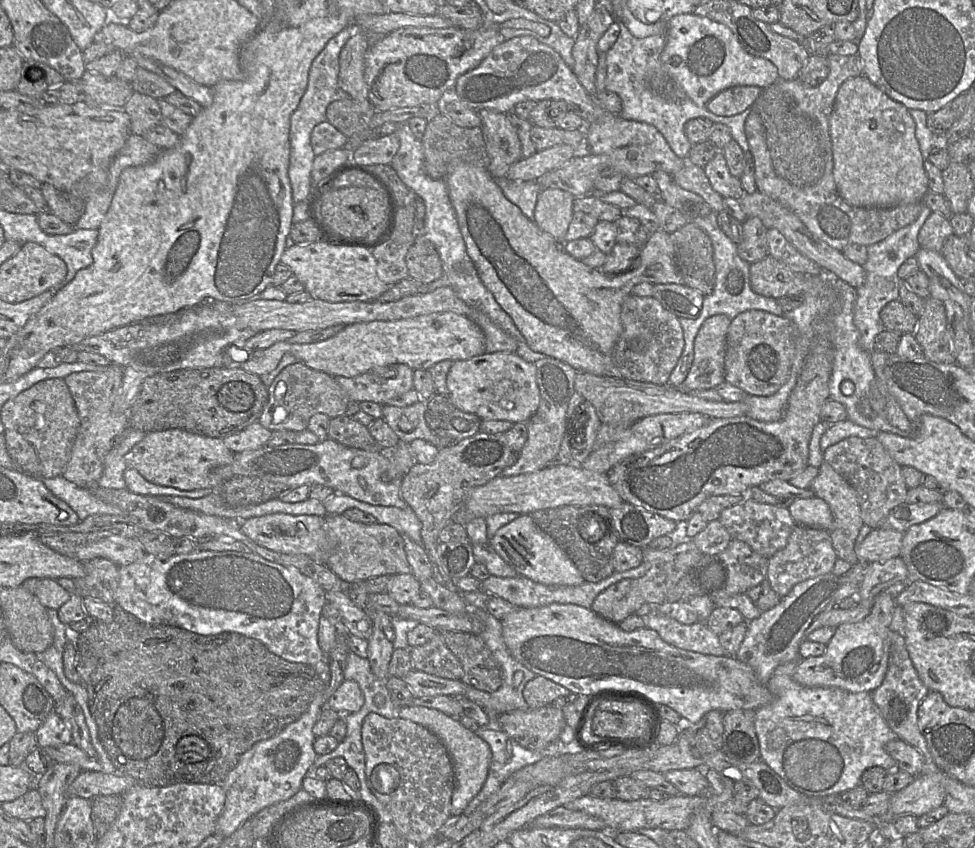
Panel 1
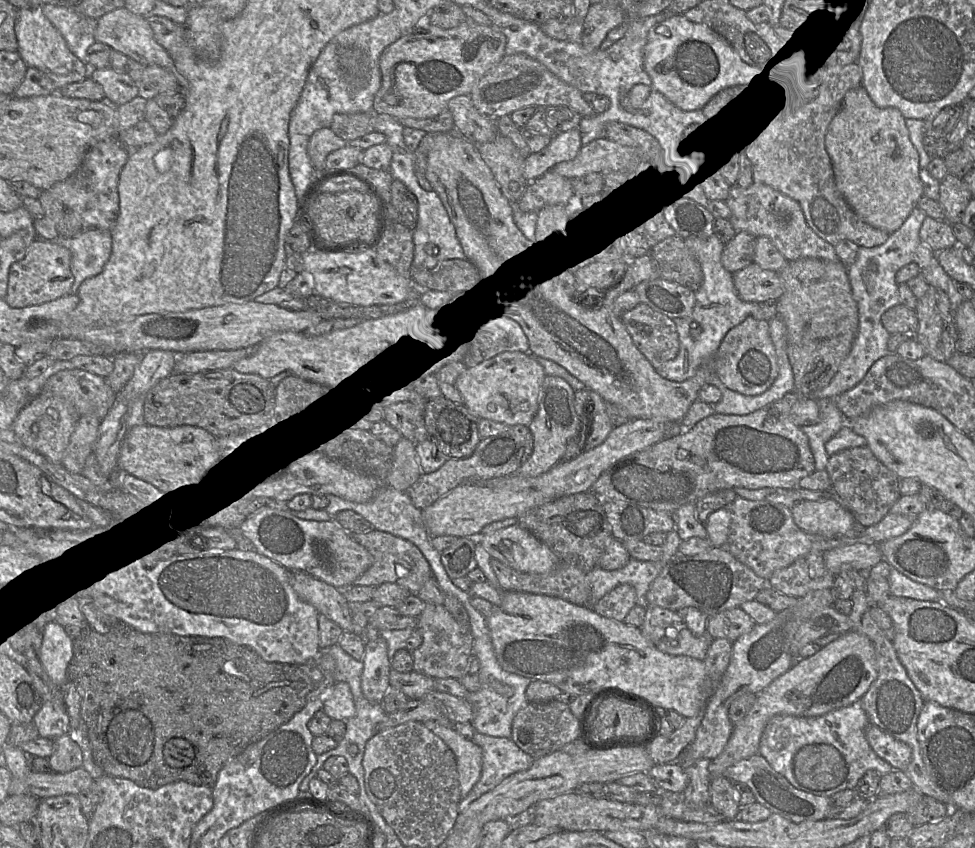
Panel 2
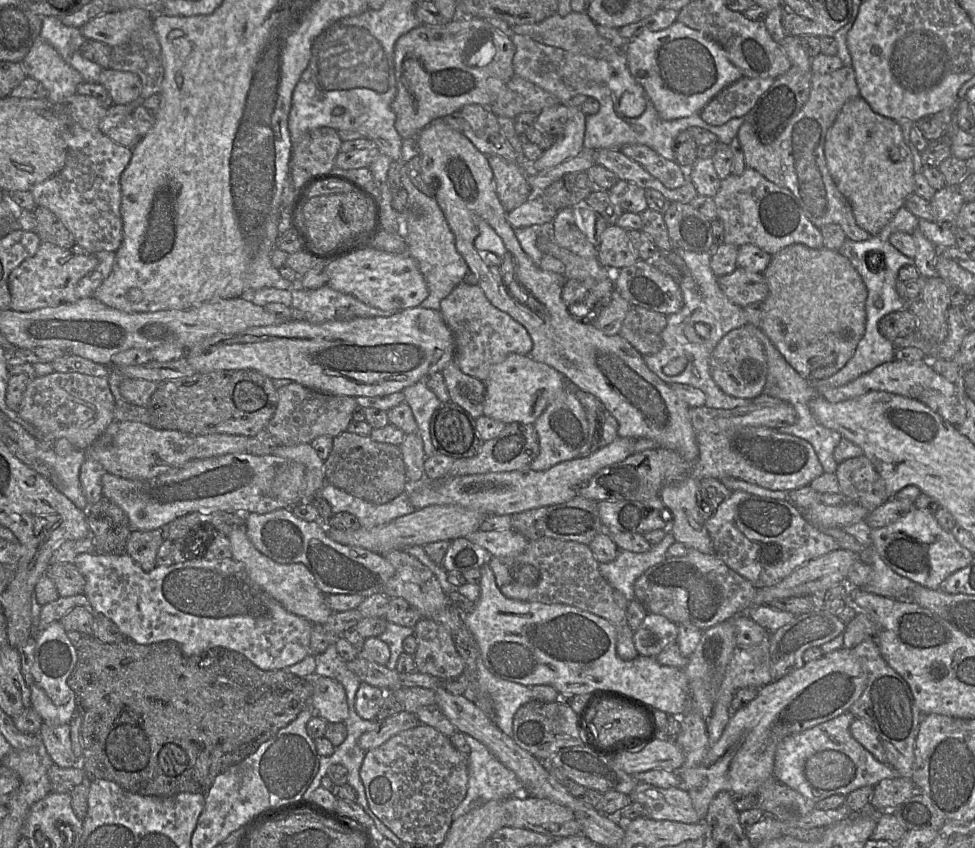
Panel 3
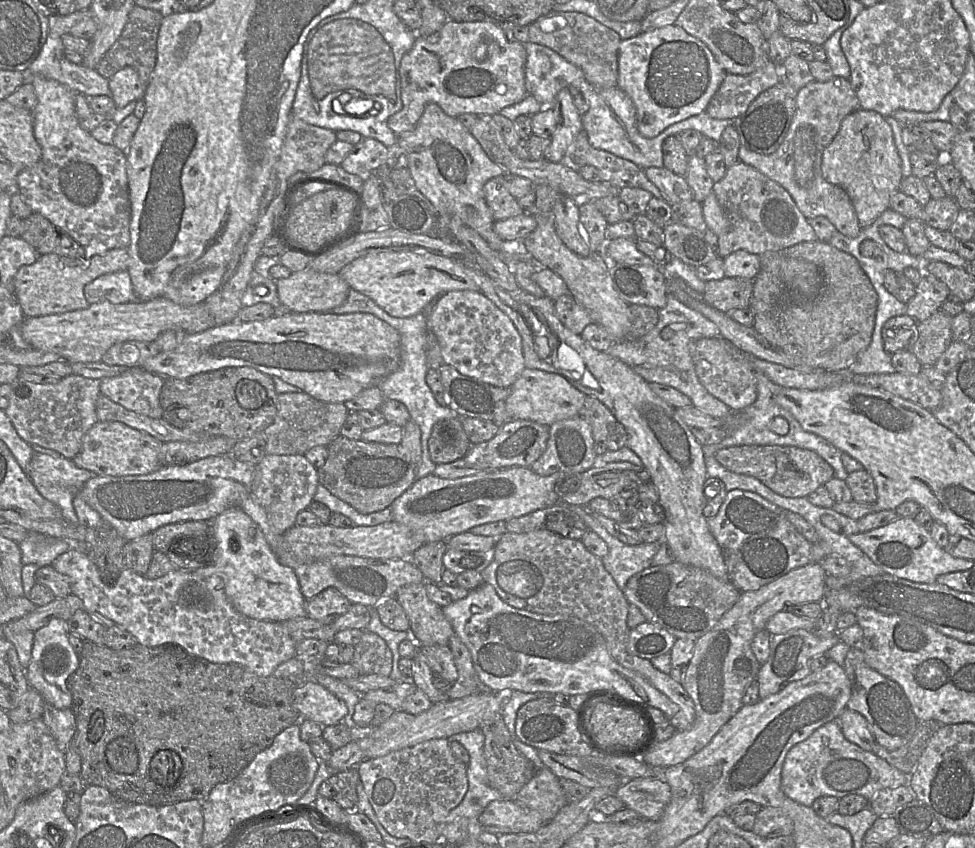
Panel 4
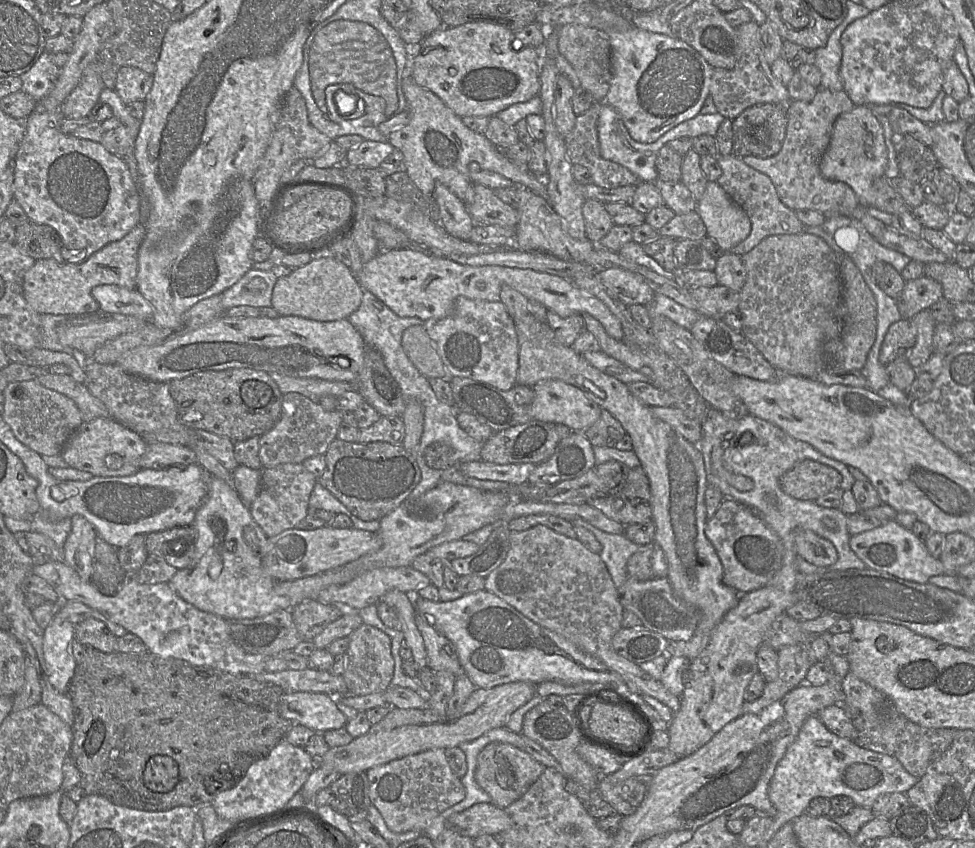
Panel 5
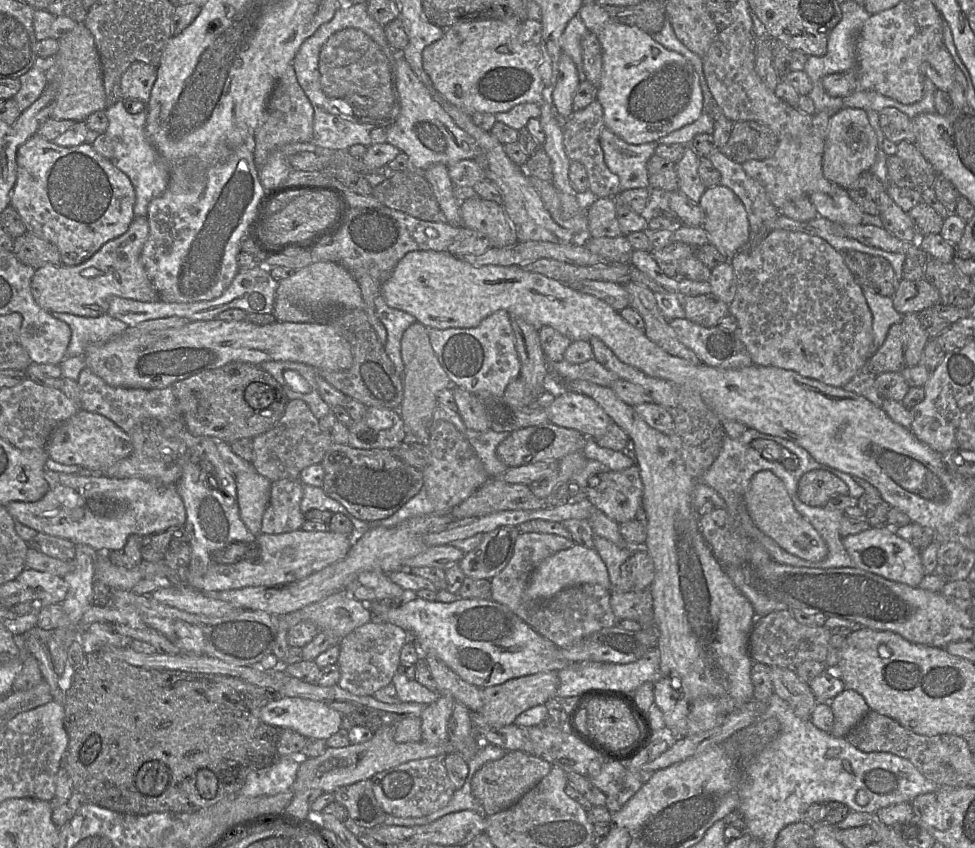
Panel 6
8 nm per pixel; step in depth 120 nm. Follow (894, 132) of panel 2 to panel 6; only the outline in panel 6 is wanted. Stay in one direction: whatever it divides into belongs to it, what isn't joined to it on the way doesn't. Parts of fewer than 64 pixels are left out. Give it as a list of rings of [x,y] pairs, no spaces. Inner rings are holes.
[[[843,107],[835,112],[828,123],[824,145],[822,172],[831,183],[849,190],[859,177],[869,172],[877,159],[878,141],[863,109]]]

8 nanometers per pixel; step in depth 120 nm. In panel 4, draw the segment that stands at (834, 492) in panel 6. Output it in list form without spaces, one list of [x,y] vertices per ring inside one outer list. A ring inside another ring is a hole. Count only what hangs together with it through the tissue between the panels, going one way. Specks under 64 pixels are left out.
[[[732,446],[719,450],[715,458],[726,469],[753,476],[775,493],[789,498],[807,497],[835,477],[834,469],[815,451],[794,446]]]

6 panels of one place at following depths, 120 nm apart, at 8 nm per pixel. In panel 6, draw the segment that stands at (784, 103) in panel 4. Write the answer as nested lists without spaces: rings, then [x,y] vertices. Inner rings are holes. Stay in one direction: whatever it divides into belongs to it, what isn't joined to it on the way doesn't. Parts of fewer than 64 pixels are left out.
[[[755,121],[734,122],[730,137],[721,150],[731,160],[743,164],[749,160],[771,158],[779,136],[770,128]]]

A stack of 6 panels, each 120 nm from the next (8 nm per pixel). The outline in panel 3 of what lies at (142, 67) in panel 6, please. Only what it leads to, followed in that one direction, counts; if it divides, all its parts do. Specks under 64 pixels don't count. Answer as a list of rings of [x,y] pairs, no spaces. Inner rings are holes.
[[[103,69],[98,83],[107,90],[114,105],[130,104],[141,94],[141,80],[131,72]]]

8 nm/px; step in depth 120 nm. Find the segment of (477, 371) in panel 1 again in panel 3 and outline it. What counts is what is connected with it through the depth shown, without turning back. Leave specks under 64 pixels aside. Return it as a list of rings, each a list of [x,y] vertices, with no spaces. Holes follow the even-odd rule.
[[[516,353],[509,354],[504,361],[492,367],[485,385],[486,394],[483,415],[504,424],[513,422],[534,424],[545,408],[560,392],[566,389],[565,377],[560,372],[545,363],[533,360],[530,355]]]

